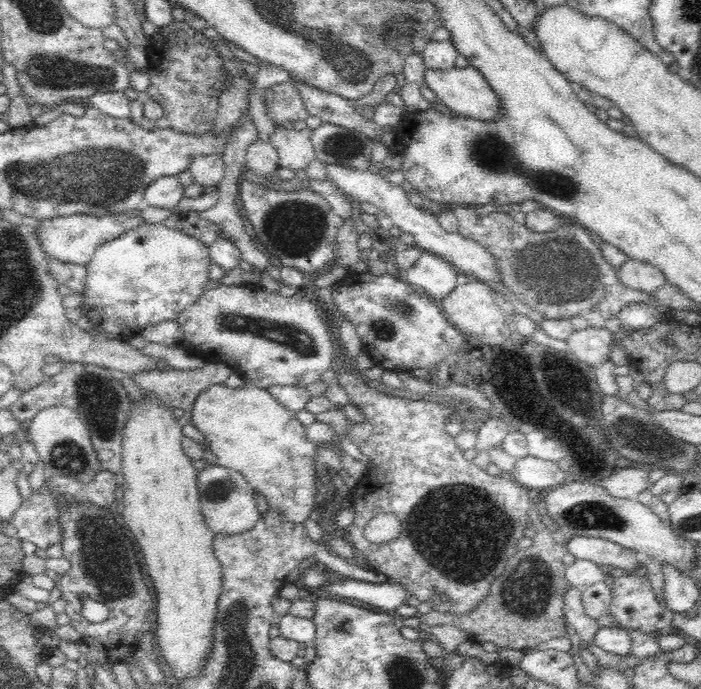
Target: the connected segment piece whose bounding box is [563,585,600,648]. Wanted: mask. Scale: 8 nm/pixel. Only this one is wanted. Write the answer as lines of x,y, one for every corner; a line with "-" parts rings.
570,585
570,588
563,592
563,597
563,614
565,615
566,623
580,636
581,648
588,648
588,645
592,644
600,626
596,620
591,619
585,613
583,602
581,601
581,590

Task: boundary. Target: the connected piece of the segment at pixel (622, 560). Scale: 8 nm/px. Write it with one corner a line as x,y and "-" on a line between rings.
580,534
568,538
564,545
567,552
573,554
577,560
592,562
605,570
607,568
622,569
629,574
636,574
635,569
639,563
642,563
641,554
606,538
594,538

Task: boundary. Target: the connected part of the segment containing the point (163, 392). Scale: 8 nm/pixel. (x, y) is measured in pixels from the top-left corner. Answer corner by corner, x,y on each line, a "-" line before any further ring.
219,362
206,363
202,368
194,370
152,369
137,372
130,376
140,388
153,392
161,400
162,404
169,406
169,408
185,410
183,417
177,419
180,426
184,427
187,423
191,422
192,407
196,397
209,386
214,386
216,383
224,384
227,376
230,376
230,373
234,372
235,371
224,362

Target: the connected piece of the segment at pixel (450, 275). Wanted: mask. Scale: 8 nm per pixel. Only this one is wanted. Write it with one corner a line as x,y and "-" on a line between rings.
423,252
418,262
404,273
403,278
417,293
421,293
435,302
439,302
459,285
456,281
458,273
460,272
456,271
453,265
442,257

